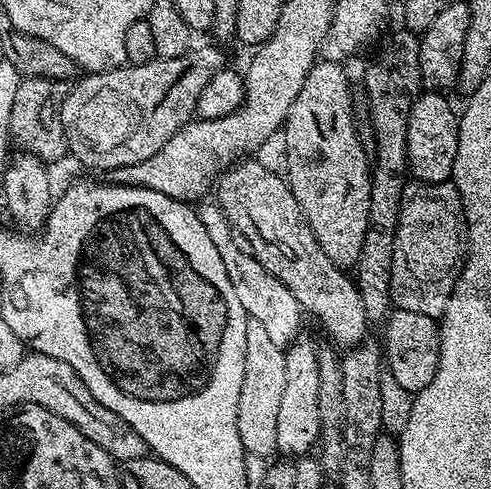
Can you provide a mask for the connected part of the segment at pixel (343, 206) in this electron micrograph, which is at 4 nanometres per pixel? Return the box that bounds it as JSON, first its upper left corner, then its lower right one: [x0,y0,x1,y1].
[284,59,372,271]

